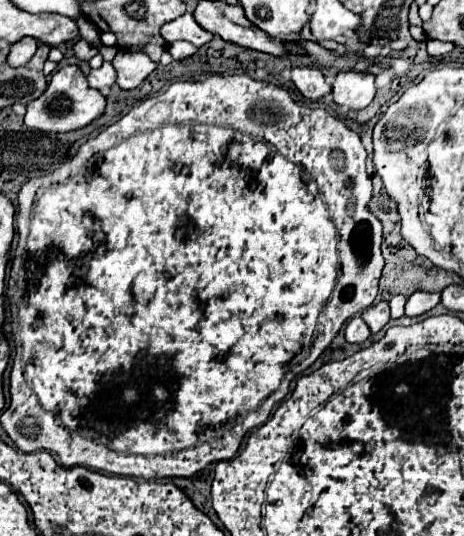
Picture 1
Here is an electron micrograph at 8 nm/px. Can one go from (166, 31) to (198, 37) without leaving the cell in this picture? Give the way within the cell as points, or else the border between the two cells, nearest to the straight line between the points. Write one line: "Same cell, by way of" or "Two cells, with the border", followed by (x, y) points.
Same cell, by way of (187, 26)

